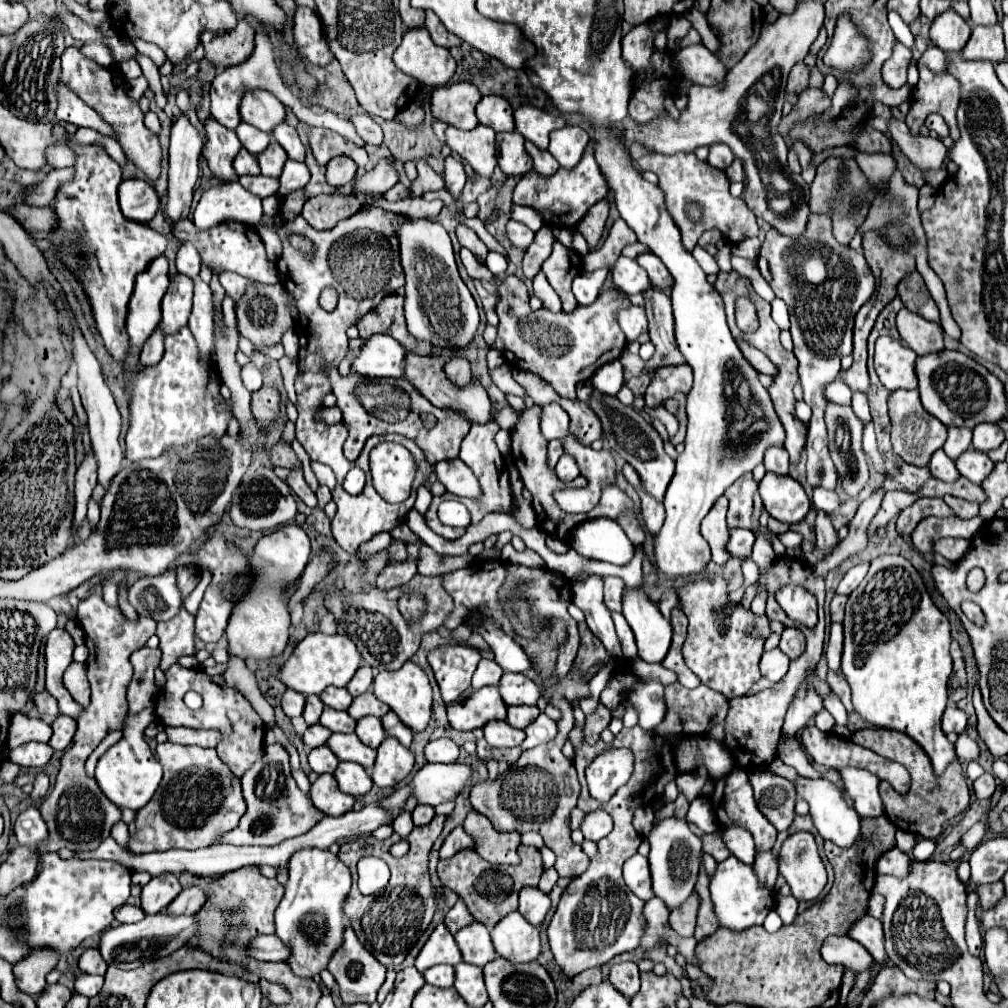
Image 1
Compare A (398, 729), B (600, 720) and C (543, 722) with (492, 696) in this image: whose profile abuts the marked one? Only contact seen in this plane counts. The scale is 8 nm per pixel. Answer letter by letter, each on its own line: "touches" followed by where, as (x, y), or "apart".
A: apart
B: apart
C: apart

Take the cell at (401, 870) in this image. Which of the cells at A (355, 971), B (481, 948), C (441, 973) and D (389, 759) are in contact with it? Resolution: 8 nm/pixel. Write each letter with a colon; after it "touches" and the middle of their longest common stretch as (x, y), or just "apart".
A: touches (365, 947)
B: apart
C: apart
D: apart

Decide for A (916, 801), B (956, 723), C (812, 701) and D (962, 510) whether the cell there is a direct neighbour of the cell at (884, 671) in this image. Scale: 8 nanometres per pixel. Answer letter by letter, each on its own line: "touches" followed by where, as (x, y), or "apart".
A: touches (920, 747)
B: touches (941, 719)
C: apart
D: apart

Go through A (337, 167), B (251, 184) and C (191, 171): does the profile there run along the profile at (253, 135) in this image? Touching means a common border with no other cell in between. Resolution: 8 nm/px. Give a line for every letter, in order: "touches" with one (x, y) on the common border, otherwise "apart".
A: apart
B: apart
C: apart

